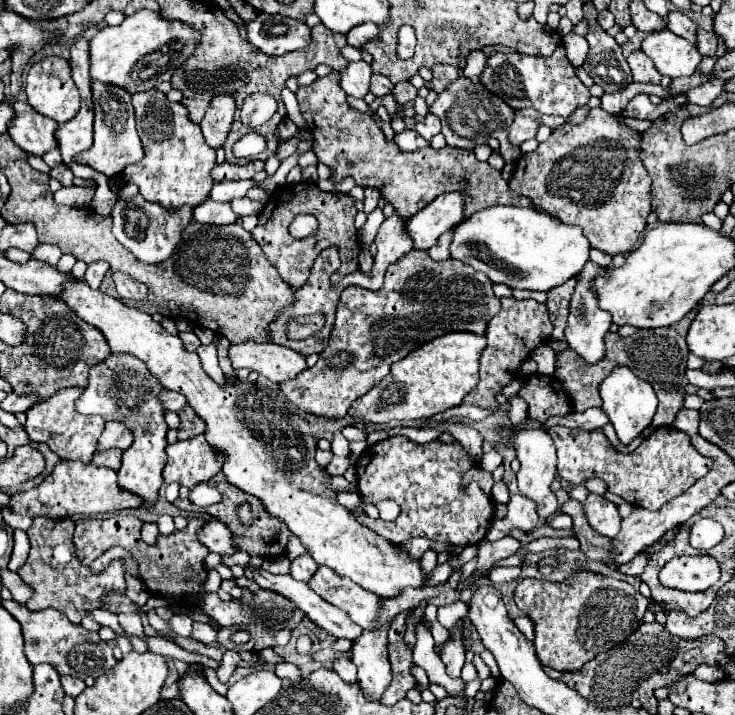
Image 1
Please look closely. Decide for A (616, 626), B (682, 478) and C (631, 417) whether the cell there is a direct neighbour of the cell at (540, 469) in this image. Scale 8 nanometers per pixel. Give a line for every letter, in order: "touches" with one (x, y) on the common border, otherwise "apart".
A: apart
B: touches (550, 438)
C: apart

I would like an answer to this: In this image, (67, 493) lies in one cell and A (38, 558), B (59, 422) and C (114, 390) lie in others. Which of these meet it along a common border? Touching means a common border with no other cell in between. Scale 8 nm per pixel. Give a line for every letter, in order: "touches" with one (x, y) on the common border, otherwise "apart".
A: touches (49, 517)
B: touches (76, 460)
C: touches (128, 490)

